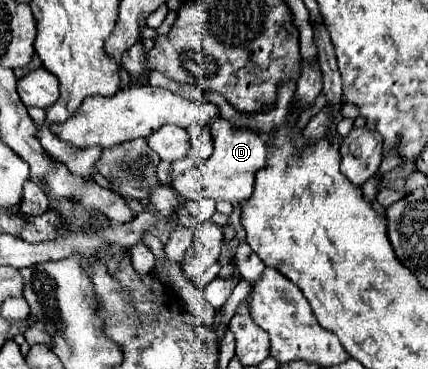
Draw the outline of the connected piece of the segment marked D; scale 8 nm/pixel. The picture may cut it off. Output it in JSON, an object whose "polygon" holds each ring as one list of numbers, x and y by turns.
{"polygon":[[221,116,211,120,211,134,215,136,215,152,209,156,209,160,205,160,197,168,191,168,191,170,179,174,177,178,173,178,171,186,179,192,181,198,227,200,233,206,237,206,237,204,249,200,249,196,253,194,255,174,257,174,257,170,261,170,267,164,265,162,267,146,265,146,265,142,261,142,259,134,253,130,247,130,247,128,231,130,229,122,225,122,225,118,221,118]]}

